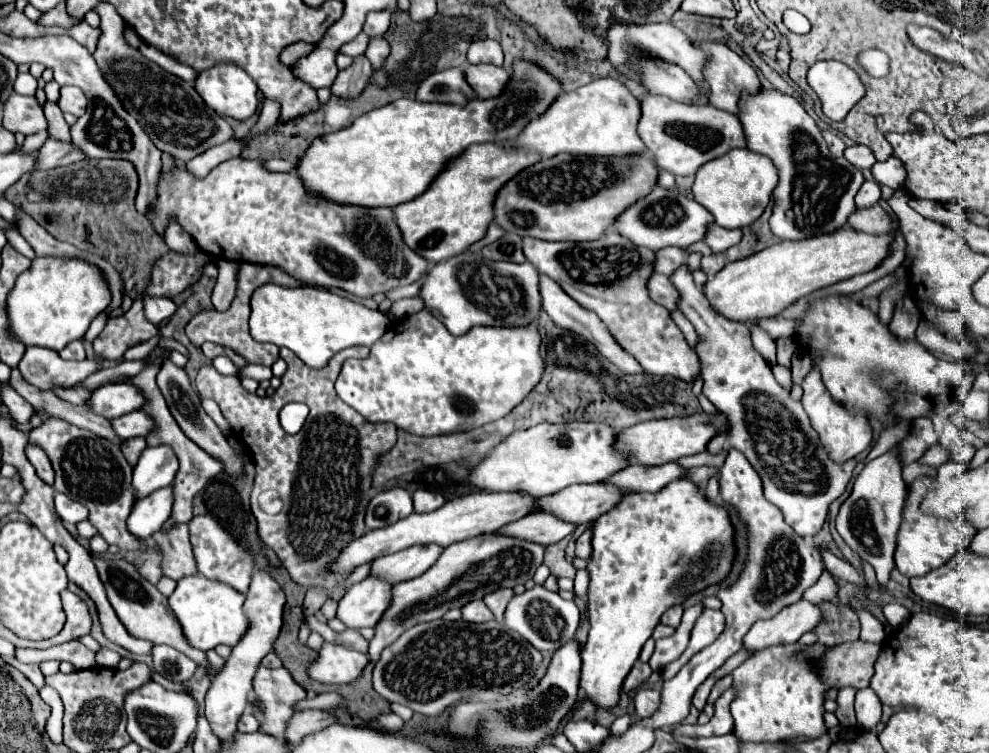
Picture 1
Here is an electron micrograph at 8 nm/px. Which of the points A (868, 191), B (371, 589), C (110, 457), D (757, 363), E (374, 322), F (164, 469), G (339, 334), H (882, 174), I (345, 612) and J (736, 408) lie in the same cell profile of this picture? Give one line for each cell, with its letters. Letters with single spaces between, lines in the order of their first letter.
A
B I
C
D J
E G
F
H

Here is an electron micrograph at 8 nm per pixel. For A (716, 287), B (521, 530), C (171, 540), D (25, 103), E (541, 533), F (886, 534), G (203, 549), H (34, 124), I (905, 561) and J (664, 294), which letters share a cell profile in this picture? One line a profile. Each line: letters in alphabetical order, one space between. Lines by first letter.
A
B E
C
D H
F
G
I
J

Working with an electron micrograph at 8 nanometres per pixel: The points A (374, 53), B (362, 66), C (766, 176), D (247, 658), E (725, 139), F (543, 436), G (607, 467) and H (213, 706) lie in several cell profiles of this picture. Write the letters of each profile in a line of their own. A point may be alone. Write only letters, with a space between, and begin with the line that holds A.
A
B
C
D H
E
F G

